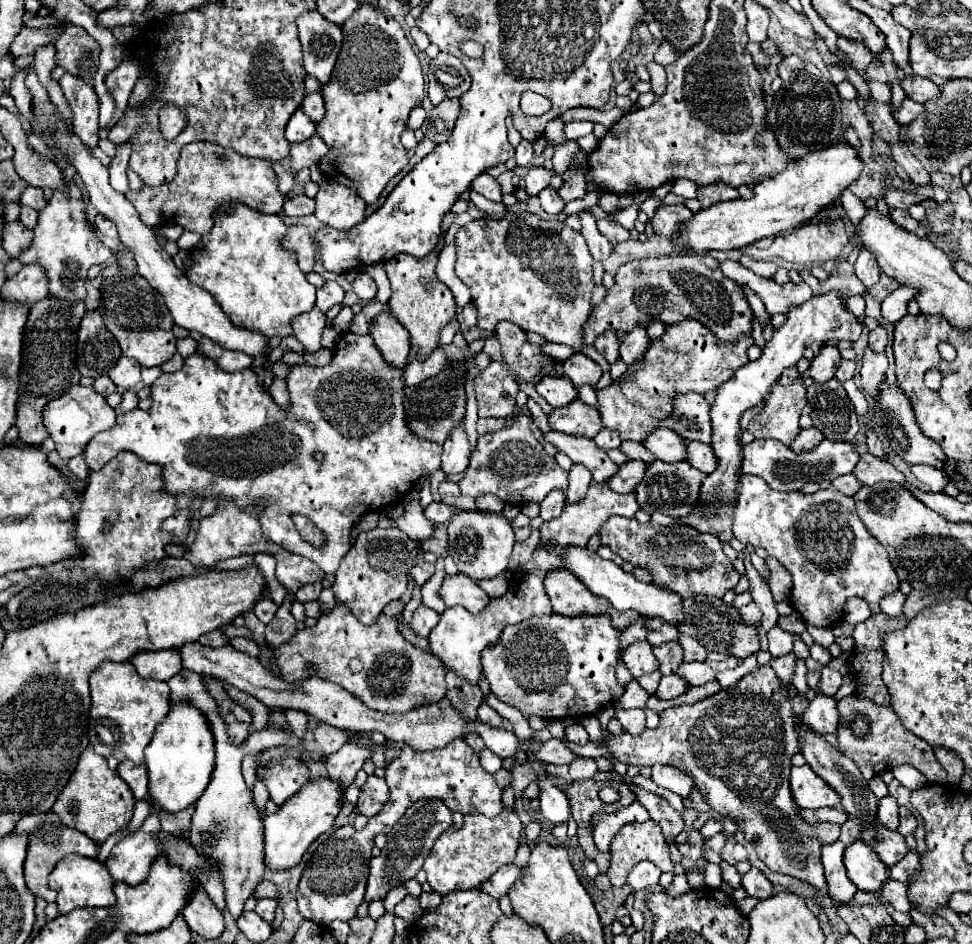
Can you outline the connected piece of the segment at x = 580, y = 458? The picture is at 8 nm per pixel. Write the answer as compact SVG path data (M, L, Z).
M545 431L543 439L553 443L559 451L563 451L569 459L573 459L573 463L585 465L591 471L595 483L607 481L611 477L611 473L617 471L617 465L589 437L567 435L567 433L561 433L561 431Z

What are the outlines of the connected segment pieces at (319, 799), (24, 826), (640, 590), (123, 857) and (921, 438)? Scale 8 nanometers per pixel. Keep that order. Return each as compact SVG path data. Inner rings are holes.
M329 779L309 783L305 789L299 789L297 795L293 795L281 809L273 815L265 815L265 857L263 863L271 871L287 871L293 869L303 853L309 849L309 845L325 831L329 831L335 823L335 817L339 813L339 805L343 799L343 791L339 785L331 783Z
M47 811L43 815L27 815L23 817L15 831L13 833L27 833L29 835L29 847L27 847L27 859L25 859L25 881L27 881L27 887L43 897L45 901L55 901L55 891L51 891L47 887L47 875L55 869L55 865L65 857L65 855L71 855L71 853L77 853L77 855L85 855L85 857L97 857L99 853L99 843L95 843L93 839L89 839L85 833L79 833L77 829L71 829L67 825L63 825L59 821L59 817L53 813L53 811Z
M569 547L565 551L561 551L561 559L565 561L565 569L569 573L573 573L591 593L601 595L605 599L609 599L613 603L615 609L625 611L625 609L633 609L641 615L649 615L649 617L659 617L663 621L669 621L673 625L679 625L683 621L683 611L681 611L681 597L677 593L665 591L653 583L641 583L635 579L633 573L625 573L619 565L615 565L613 561L605 561L601 559L595 551L587 549L587 547Z
M151 813L135 833L127 835L113 847L111 855L105 861L105 867L117 883L137 887L149 877L151 865L159 853L155 839L159 831L159 815Z
M883 385L881 387L881 397L877 399L877 405L875 405L875 423L881 427L883 435L887 437L891 449L909 465L931 465L935 469L943 469L945 465L945 453L941 449L941 445L929 437L925 437L919 429L919 425L915 423L915 417L913 417L913 409L907 401L907 397L899 391L897 385Z

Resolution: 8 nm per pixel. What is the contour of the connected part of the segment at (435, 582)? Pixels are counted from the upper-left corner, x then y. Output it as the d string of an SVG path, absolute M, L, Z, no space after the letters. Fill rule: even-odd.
M437 559L437 571L435 571L433 577L421 587L423 603L425 603L425 606L433 609L439 614L443 613L447 608L445 603L441 601L441 597L439 597L439 587L441 587L443 577L445 577L445 571L443 571L443 559Z

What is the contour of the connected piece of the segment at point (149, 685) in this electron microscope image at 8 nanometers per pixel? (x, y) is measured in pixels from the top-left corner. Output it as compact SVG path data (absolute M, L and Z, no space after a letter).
M103 663L95 673L89 677L91 685L91 723L89 723L89 741L97 753L103 757L115 757L119 761L133 761L143 763L143 749L149 745L157 725L169 713L169 685L155 679L143 679L137 675L133 665L125 663Z

